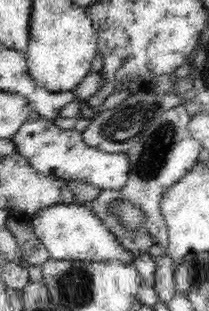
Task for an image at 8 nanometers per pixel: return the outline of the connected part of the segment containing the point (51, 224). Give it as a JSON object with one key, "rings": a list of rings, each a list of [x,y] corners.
{"rings":[[[55,204],[35,212],[30,221],[35,235],[42,242],[42,245],[49,253],[49,257],[53,260],[72,260],[74,262],[92,264],[112,264],[120,261],[123,266],[128,266],[135,260],[131,252],[126,250],[114,238],[114,235],[106,228],[106,225],[102,223],[100,218],[95,215],[88,204]]]}

